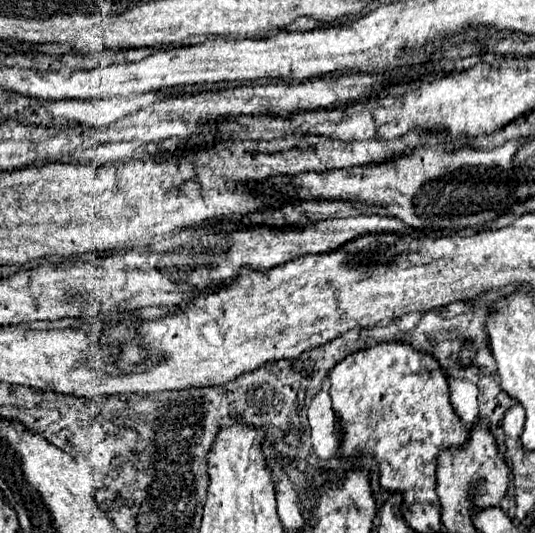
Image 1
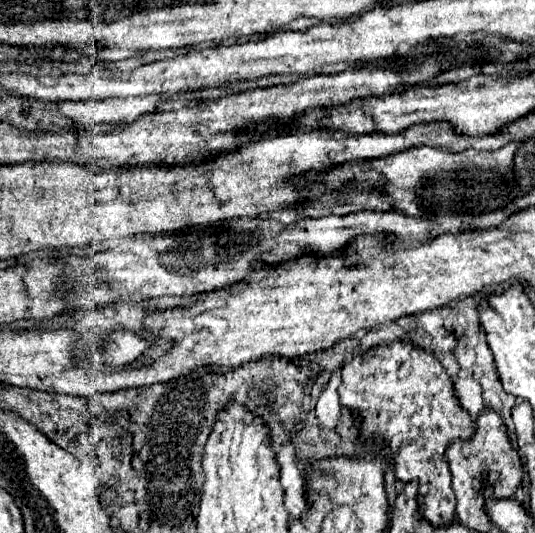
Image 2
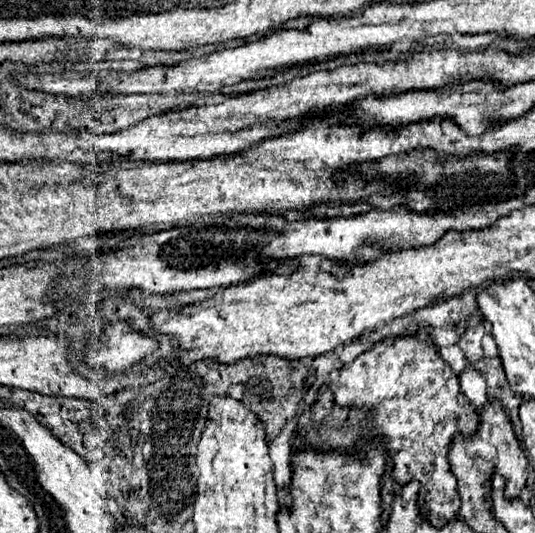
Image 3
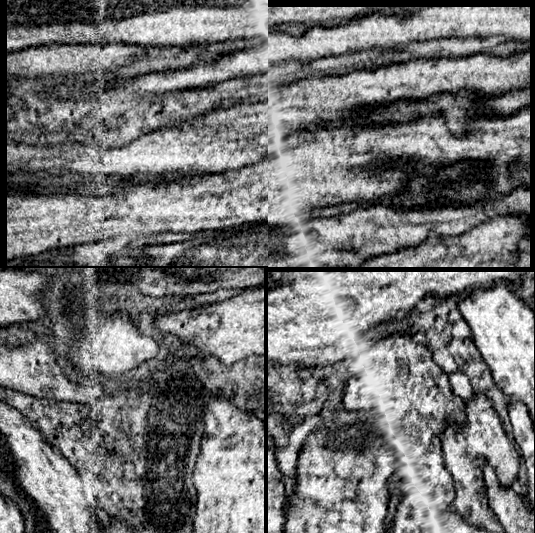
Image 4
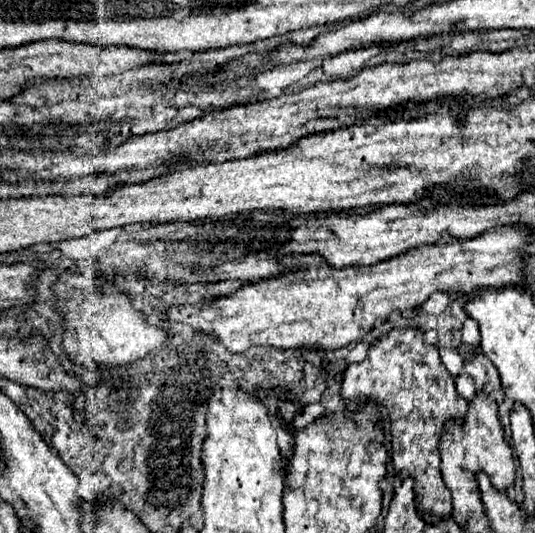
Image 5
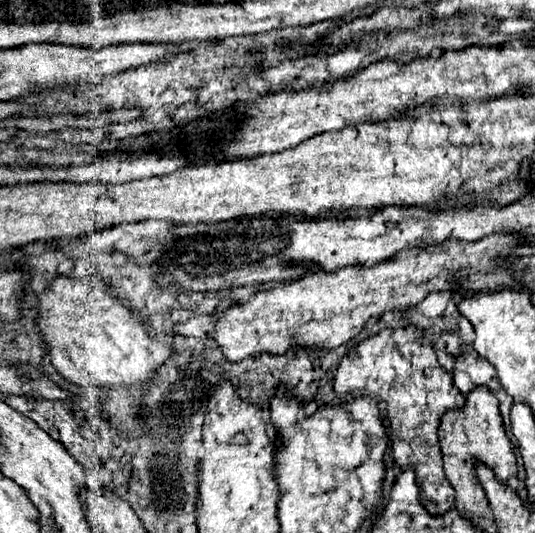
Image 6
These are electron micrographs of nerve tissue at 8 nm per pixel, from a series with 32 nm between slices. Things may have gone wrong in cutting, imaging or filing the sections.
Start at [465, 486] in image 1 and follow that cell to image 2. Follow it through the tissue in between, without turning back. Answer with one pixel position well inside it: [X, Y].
[490, 450]

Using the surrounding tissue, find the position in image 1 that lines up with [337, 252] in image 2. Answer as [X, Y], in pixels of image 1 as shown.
[336, 254]

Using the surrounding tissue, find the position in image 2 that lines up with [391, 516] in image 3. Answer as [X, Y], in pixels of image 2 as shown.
[394, 512]

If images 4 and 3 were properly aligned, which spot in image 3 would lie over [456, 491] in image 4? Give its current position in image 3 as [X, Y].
[462, 497]

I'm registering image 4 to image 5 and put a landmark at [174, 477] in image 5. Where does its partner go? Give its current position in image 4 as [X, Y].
[169, 495]

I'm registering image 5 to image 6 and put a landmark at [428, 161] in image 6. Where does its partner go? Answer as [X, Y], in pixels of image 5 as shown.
[422, 160]

